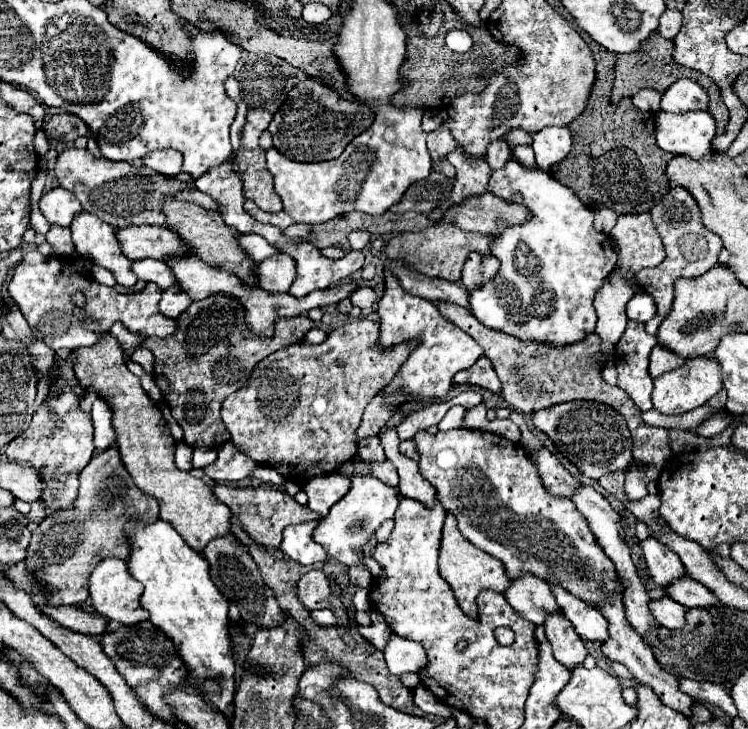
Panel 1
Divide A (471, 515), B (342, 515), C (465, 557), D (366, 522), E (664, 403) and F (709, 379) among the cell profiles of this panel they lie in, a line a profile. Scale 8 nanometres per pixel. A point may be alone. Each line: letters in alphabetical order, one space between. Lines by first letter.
A
B D
C
E F

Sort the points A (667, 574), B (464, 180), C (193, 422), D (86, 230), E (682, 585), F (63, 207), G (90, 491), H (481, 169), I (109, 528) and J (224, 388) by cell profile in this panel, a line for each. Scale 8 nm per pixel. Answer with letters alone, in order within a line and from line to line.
A
B H
C J
D
E
F
G I

